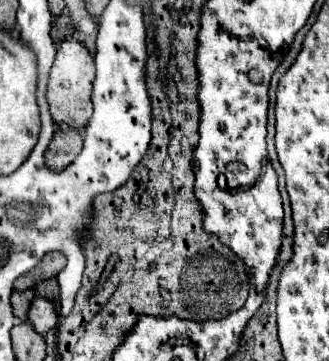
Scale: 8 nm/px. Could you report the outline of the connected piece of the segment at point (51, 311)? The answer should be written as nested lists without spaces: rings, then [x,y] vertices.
[[[36,296],[32,302],[32,308],[28,312],[28,320],[32,322],[34,330],[44,336],[48,330],[52,330],[58,324],[58,314],[50,300]]]

